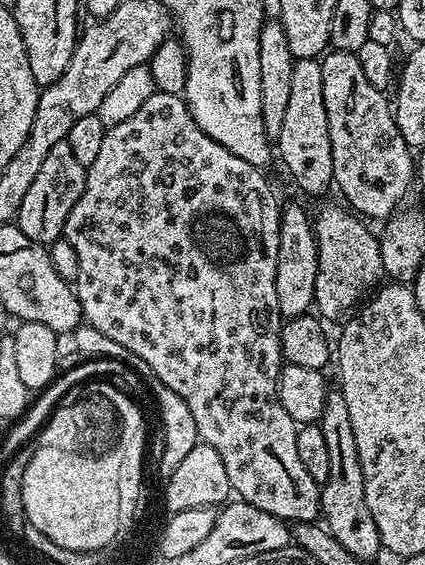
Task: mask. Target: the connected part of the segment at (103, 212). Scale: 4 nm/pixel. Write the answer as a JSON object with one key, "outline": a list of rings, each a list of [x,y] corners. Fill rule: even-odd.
{"outline":[[[153,92],[133,116],[121,120],[121,124],[107,127],[105,140],[101,140],[101,148],[97,160],[87,167],[85,192],[81,192],[81,200],[73,204],[73,212],[69,212],[69,220],[65,220],[63,237],[73,244],[73,252],[77,252],[77,276],[73,289],[83,309],[86,325],[97,328],[109,340],[121,344],[121,348],[133,352],[140,360],[145,360],[147,370],[165,388],[173,388],[185,405],[189,408],[193,420],[197,424],[199,441],[209,444],[209,448],[217,448],[221,461],[225,463],[225,473],[229,476],[232,491],[242,501],[253,504],[253,508],[261,508],[261,512],[269,512],[269,516],[282,518],[288,524],[296,522],[315,522],[320,517],[319,491],[320,483],[309,476],[305,464],[301,464],[297,453],[297,432],[299,426],[285,412],[279,399],[279,379],[285,365],[279,328],[281,315],[277,308],[277,236],[279,235],[279,211],[281,202],[271,198],[271,190],[267,187],[267,178],[258,166],[241,160],[241,156],[233,156],[229,148],[221,148],[217,140],[205,136],[201,128],[193,120],[186,101],[177,94],[161,94]]]}

